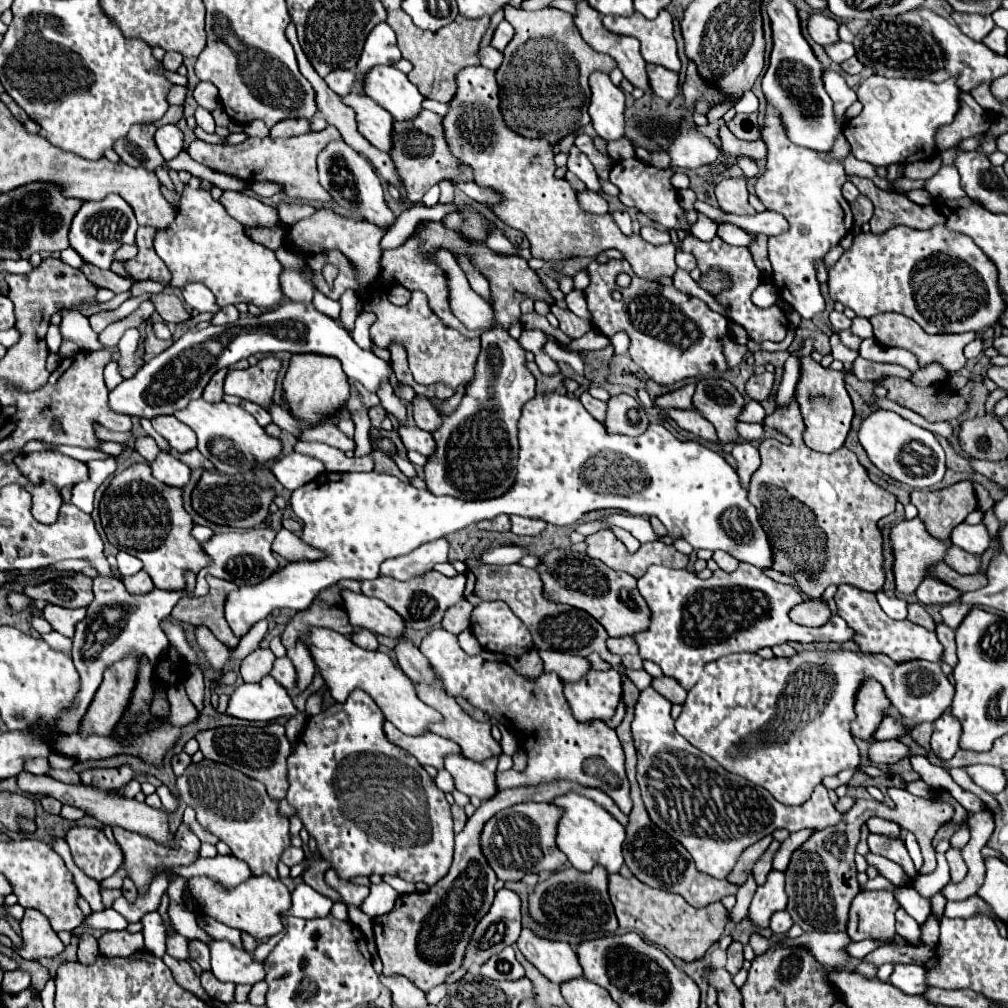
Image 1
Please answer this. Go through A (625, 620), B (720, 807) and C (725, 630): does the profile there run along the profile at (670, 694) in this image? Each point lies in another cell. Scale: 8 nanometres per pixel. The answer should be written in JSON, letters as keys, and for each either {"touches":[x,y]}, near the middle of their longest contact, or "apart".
{"A":"apart","B":{"touches":[661,694]},"C":{"touches":[675,681]}}

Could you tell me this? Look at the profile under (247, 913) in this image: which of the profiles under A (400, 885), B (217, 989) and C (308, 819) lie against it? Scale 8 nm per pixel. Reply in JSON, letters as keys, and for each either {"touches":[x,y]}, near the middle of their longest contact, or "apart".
{"A":"apart","B":"apart","C":"apart"}

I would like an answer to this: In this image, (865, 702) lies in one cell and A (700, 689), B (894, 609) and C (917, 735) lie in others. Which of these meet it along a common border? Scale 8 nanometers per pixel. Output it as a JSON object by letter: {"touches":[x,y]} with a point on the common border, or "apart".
{"A":{"touches":[855,699]},"B":"apart","C":"apart"}

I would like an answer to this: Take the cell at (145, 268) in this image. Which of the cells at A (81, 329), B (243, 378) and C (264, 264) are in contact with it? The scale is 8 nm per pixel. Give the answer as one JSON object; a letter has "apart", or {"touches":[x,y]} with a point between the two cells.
{"A":"apart","B":"apart","C":{"touches":[160,257]}}

